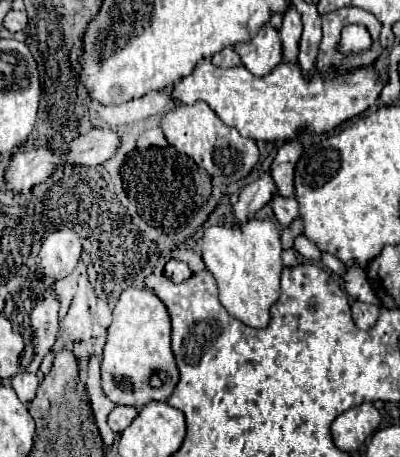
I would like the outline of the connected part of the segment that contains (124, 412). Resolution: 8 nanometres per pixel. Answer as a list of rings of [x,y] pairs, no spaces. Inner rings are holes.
[[[116,406],[110,414],[108,414],[108,426],[112,428],[114,434],[120,434],[130,422],[132,418],[138,414],[136,408],[132,406]]]

